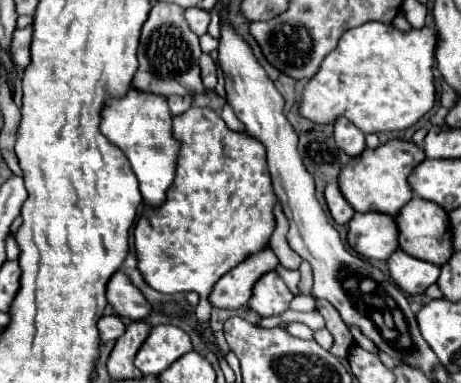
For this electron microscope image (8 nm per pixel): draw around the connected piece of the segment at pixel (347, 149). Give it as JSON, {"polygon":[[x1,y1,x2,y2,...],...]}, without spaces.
{"polygon":[[346,117,334,123,334,137,336,137,338,149,342,149,350,157,358,157,366,149,364,133,358,127,354,127]]}

